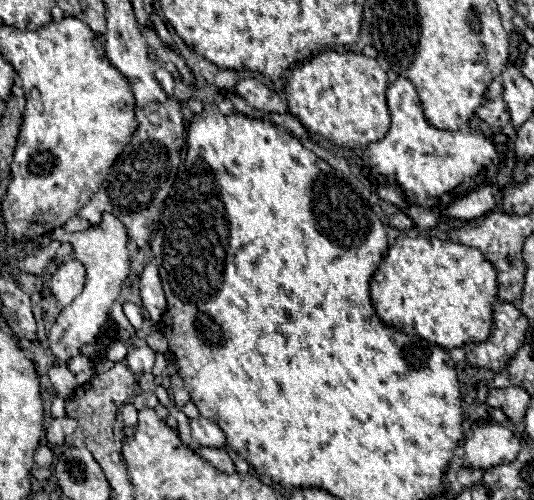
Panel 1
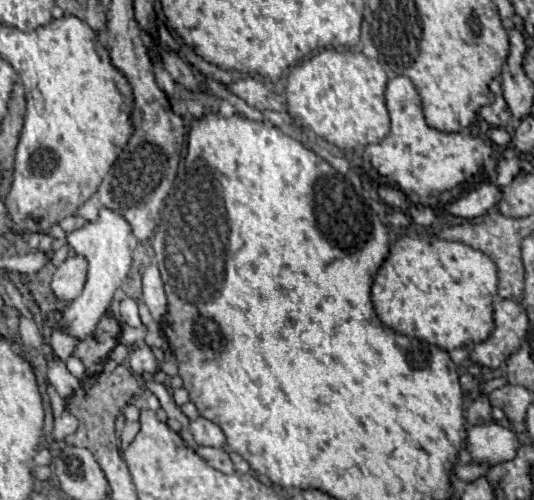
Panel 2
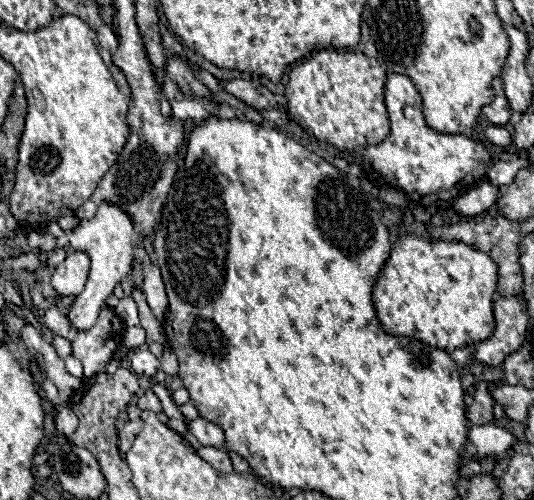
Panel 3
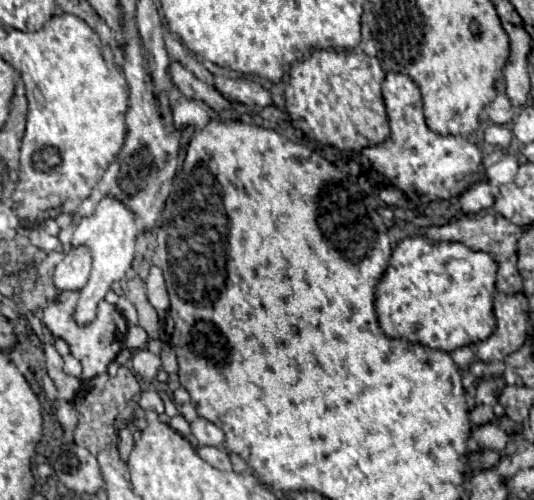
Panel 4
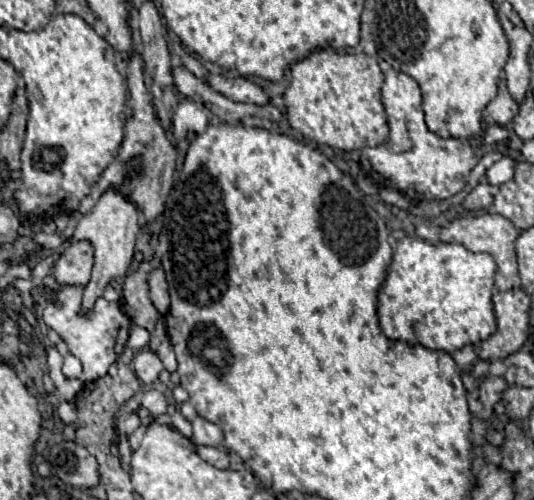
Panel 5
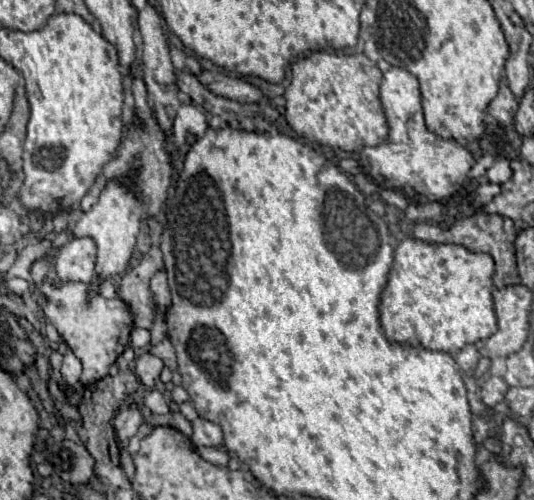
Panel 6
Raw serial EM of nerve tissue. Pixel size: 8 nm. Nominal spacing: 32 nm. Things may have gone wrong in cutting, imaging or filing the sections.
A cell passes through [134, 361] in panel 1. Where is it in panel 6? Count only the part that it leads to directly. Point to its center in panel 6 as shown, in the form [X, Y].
[149, 368]

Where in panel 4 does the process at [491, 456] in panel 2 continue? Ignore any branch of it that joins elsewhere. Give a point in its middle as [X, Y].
[489, 437]

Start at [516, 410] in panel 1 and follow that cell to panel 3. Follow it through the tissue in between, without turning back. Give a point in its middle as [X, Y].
[516, 400]

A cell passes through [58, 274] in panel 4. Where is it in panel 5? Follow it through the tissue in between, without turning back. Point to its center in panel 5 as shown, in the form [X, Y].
[76, 266]

